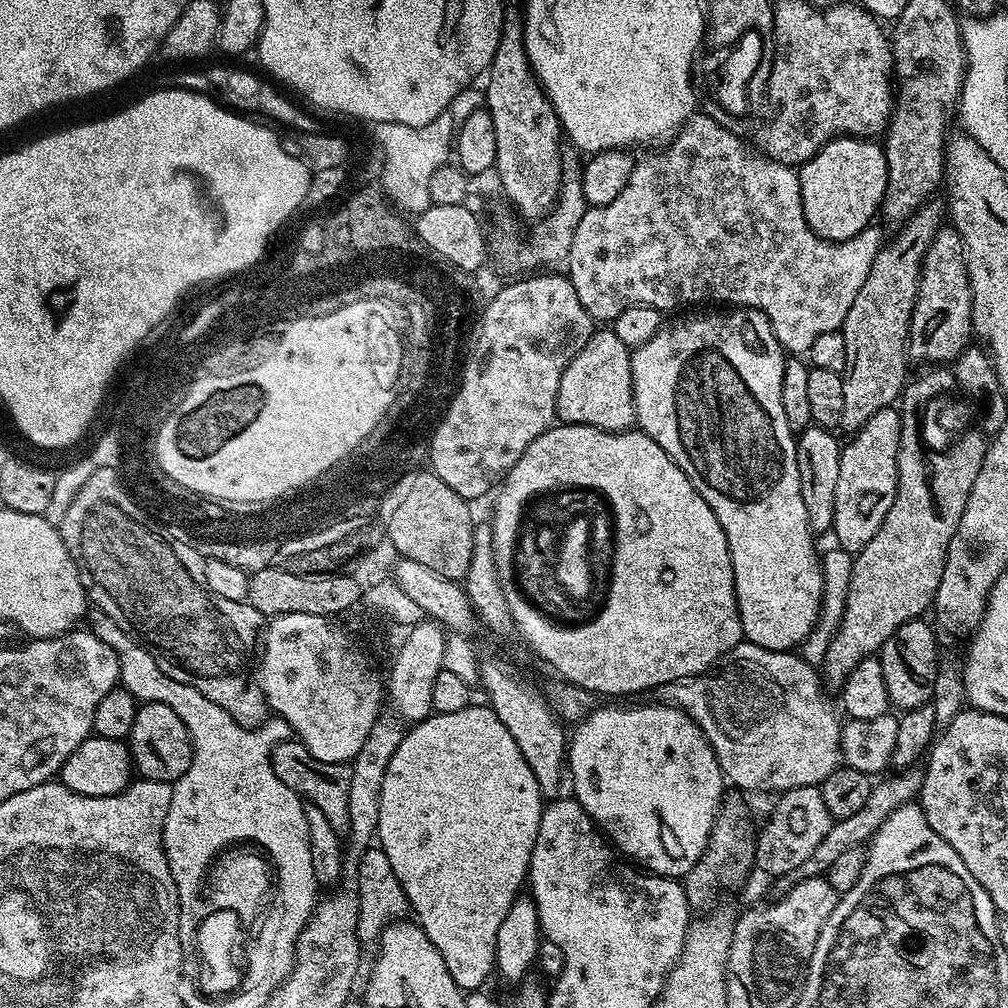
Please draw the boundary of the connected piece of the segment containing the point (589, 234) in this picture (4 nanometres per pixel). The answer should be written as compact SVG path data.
M703 110L693 114L664 146L661 152L656 152L645 160L637 159L632 166L630 182L626 182L622 194L618 194L618 198L614 198L614 202L606 206L589 207L582 214L582 222L578 222L578 230L574 230L574 242L570 242L570 250L566 257L566 275L578 294L578 302L586 306L593 321L616 320L618 314L622 314L622 310L630 310L630 306L635 304L667 310L680 308L683 304L700 304L703 300L717 300L720 306L756 308L762 314L766 314L778 342L788 354L806 354L821 334L841 331L846 322L846 314L850 314L850 306L854 306L854 297L858 290L862 290L862 282L866 282L866 274L870 274L870 266L874 266L874 258L880 253L882 239L880 240L880 232L876 226L863 228L858 235L849 240L824 240L818 234L814 234L814 230L810 230L806 222L806 214L802 208L799 171L755 151L748 152L747 146L730 129L723 128L714 117L707 116Z

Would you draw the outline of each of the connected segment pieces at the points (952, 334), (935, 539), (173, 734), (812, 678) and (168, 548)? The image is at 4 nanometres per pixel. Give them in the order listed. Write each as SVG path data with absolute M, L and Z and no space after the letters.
M944 226L932 239L932 244L924 255L924 266L920 269L920 289L916 295L916 305L908 331L908 354L913 361L925 360L925 365L940 366L945 362L955 361L956 357L969 347L968 336L972 335L972 287L968 281L964 243L955 228Z
M898 454L898 482L894 502L882 522L878 526L878 534L866 542L866 546L855 553L850 574L850 590L846 594L846 610L842 614L842 622L836 631L836 637L824 655L822 676L829 689L843 689L844 679L858 666L858 662L875 657L880 647L902 626L911 620L921 619L924 611L933 607L938 582L942 582L942 570L948 553L948 528L938 522L936 512L932 512L932 500L928 500L928 488L924 488L924 464L906 462L906 454Z
M162 702L141 703L137 707L134 726L126 743L132 754L135 771L145 780L175 782L182 778L182 774L186 774L192 761L190 734L182 718L178 718L178 714L174 714L174 710L170 710L170 706Z
M741 642L738 646L734 646L734 650L730 650L720 657L708 671L697 676L691 676L690 678L675 680L654 689L654 696L657 701L667 702L682 709L700 727L702 734L706 734L706 738L718 758L720 769L724 772L725 781L733 789L743 790L748 794L758 791L759 788L773 788L776 794L783 794L790 791L791 788L797 788L798 786L810 786L811 784L818 786L835 768L841 767L840 729L842 727L842 720L841 717L836 717L836 708L828 701L827 694L829 695L825 685L822 683L821 673L813 665L807 664L803 656L797 654L795 651L775 652L774 650L766 650L762 646L747 642Z
M107 466L97 467L90 474L90 478L86 478L86 486L82 486L82 490L78 490L74 502L66 510L66 514L60 517L58 527L66 550L78 566L89 601L99 611L114 618L114 622L118 622L118 626L122 626L122 634L126 634L131 640L138 642L138 646L142 650L146 650L146 654L150 654L150 658L154 658L154 662L158 666L158 670L162 670L162 674L166 674L178 682L186 682L186 686L194 686L194 690L198 690L198 694L206 694L206 698L210 698L210 702L214 702L214 706L222 706L222 710L226 710L226 714L230 714L230 718L234 718L234 722L238 722L243 728L259 729L263 725L260 723L270 716L270 709L264 700L264 691L254 665L258 660L257 652L262 644L266 618L253 604L230 602L230 598L222 598L218 594L214 594L202 583L201 578L206 574L205 557L200 556L199 547L195 543L184 548L184 544L180 544L180 540L172 540L172 536L168 536L168 532L160 532L160 528L152 528L152 524L148 524L148 520L144 520L144 516L140 516L140 512L136 512L133 504L129 503L122 494L120 483L117 483L117 475L112 473Z

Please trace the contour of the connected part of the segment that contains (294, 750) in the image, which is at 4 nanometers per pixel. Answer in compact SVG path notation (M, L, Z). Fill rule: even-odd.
M289 738L281 742L273 743L272 765L274 774L278 774L281 782L286 782L290 790L294 790L308 804L313 804L326 814L326 822L334 826L334 830L343 833L348 827L348 815L350 814L350 778L352 769L348 764L331 764L330 762L318 762L310 750L295 738Z

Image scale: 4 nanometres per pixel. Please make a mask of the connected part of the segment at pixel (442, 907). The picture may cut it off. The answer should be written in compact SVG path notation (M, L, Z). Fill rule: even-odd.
M469 703L468 707L453 712L437 712L424 720L413 723L412 728L400 737L398 750L394 750L394 758L390 758L390 766L386 766L386 778L382 778L382 794L378 810L378 826L376 834L378 847L386 854L390 866L394 866L394 874L398 874L398 882L402 882L402 890L408 899L409 909L414 913L415 923L426 934L428 941L442 954L442 962L446 962L446 970L450 970L450 978L465 993L475 992L485 987L488 975L493 975L496 966L494 942L498 938L498 926L502 926L502 918L506 918L506 910L521 895L528 874L528 863L534 850L534 842L538 838L540 815L544 812L544 804L540 787L534 778L534 770L526 766L526 758L522 758L522 750L518 750L518 742L510 738L510 730L502 726L499 718L492 713L491 707L483 703Z

